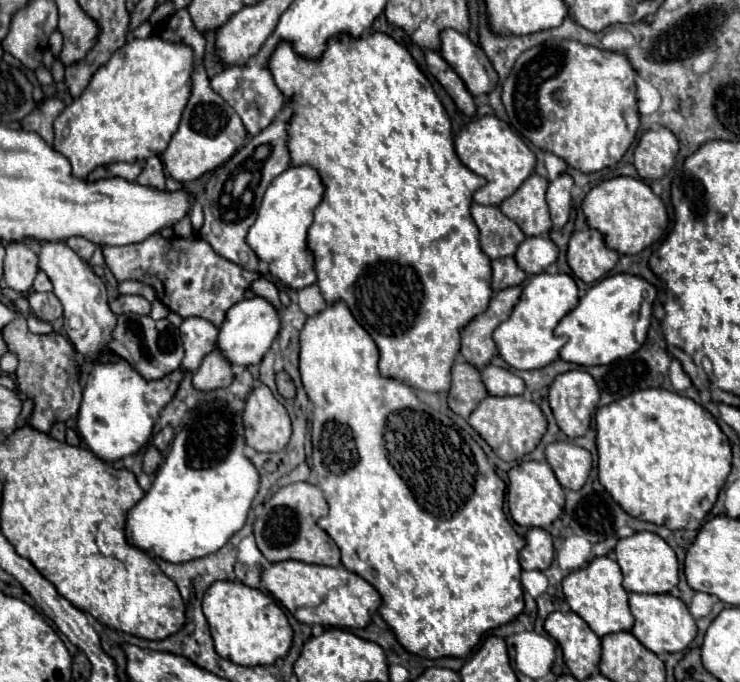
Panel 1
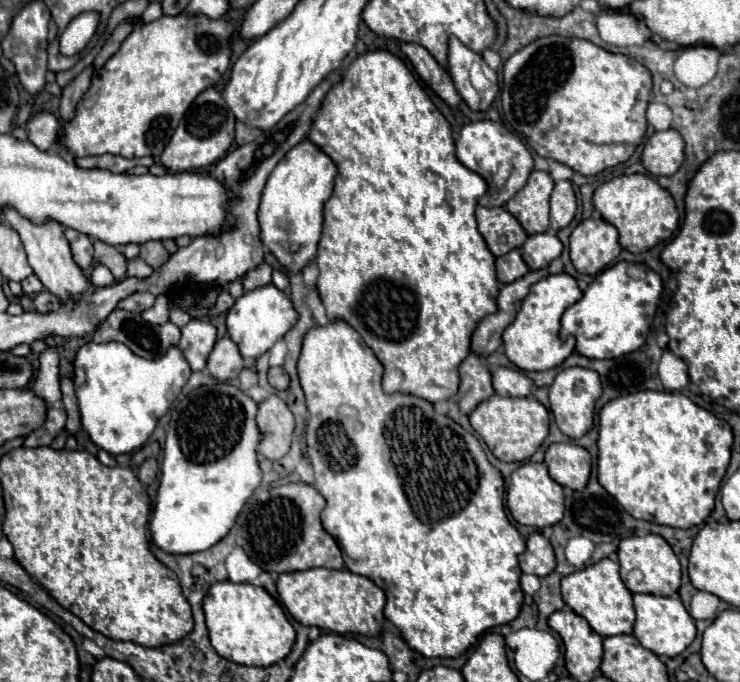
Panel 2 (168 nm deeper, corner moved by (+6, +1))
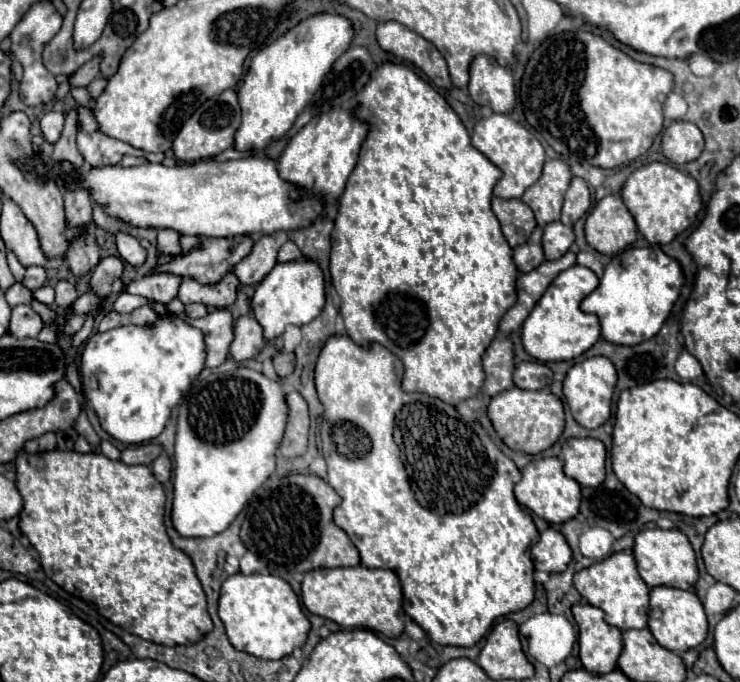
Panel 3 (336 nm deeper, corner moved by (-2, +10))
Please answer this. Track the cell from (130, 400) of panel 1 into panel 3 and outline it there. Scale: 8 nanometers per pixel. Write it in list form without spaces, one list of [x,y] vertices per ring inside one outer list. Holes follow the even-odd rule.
[[[166,314],[158,316],[152,330],[122,326],[90,336],[80,356],[80,374],[84,394],[92,402],[100,426],[118,442],[144,444],[162,432],[172,408],[202,372],[204,360],[200,330]]]

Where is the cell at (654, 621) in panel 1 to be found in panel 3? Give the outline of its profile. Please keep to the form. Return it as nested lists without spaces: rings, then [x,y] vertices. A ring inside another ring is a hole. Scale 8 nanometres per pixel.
[[[656,586],[650,590],[650,612],[648,612],[648,628],[660,646],[672,652],[686,652],[698,646],[708,632],[706,614],[702,602],[692,590],[678,590],[670,586]]]

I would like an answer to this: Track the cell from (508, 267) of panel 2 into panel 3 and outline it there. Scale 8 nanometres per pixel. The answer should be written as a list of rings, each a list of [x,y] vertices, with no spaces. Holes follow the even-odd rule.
[[[538,226],[532,236],[528,238],[526,244],[514,248],[514,262],[518,266],[520,272],[530,272],[536,266],[540,266],[544,262],[544,252],[540,246],[540,236],[542,236],[542,228]]]

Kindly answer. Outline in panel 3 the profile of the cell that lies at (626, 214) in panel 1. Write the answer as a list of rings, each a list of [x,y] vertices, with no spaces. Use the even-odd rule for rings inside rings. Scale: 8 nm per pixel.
[[[650,162],[634,170],[620,190],[620,198],[636,220],[638,232],[650,244],[668,244],[688,226],[692,226],[702,208],[702,198],[698,194],[698,184],[692,176],[680,172],[678,168],[662,162]]]

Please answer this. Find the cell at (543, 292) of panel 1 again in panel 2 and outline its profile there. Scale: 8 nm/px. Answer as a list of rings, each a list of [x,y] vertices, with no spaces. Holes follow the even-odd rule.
[[[568,273],[548,275],[546,279],[532,285],[528,297],[522,301],[522,309],[516,321],[504,331],[504,351],[508,359],[522,371],[546,371],[558,367],[566,357],[574,353],[574,337],[560,337],[560,319],[566,307],[574,305],[582,297],[576,279]]]

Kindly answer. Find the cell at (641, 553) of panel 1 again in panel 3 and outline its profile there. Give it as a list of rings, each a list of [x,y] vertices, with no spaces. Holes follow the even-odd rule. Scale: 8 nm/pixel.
[[[650,528],[650,530],[638,532],[634,538],[634,558],[636,558],[638,574],[650,588],[672,586],[672,588],[680,588],[680,590],[690,590],[694,586],[694,582],[698,580],[694,550],[692,550],[686,534],[680,532],[678,528],[672,528],[672,530]]]

